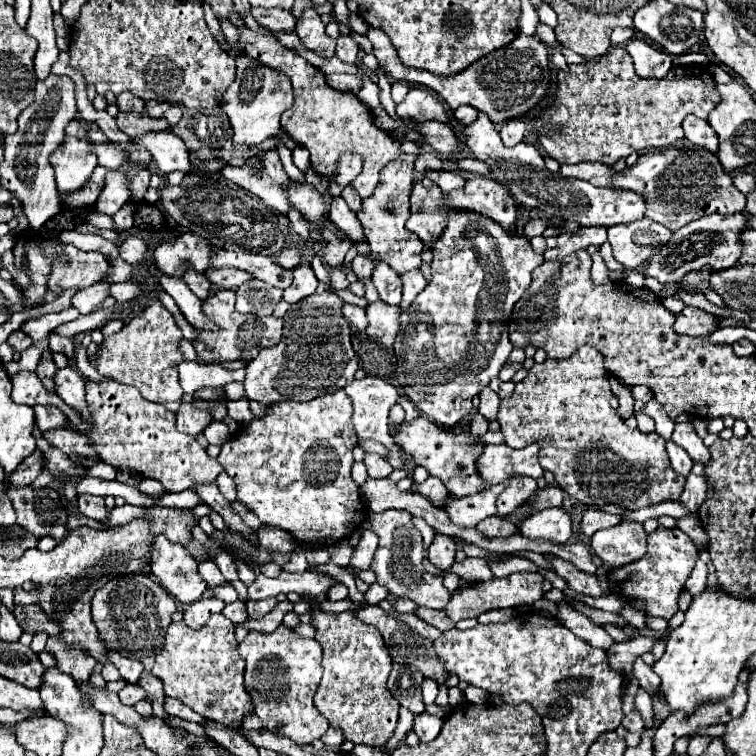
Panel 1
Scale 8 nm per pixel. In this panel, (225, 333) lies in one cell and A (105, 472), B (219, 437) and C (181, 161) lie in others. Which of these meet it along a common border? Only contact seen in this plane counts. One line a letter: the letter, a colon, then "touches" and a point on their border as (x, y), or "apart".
A: apart
B: apart
C: apart

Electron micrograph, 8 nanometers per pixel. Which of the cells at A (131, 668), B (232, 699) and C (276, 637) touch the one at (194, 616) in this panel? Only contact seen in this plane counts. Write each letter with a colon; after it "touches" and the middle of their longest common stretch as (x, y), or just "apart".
A: apart
B: touches (202, 625)
C: apart

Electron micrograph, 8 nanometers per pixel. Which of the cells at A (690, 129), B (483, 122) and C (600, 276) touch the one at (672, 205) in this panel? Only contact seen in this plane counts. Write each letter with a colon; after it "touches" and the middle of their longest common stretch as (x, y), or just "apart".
A: touches (707, 149)
B: touches (607, 186)
C: apart

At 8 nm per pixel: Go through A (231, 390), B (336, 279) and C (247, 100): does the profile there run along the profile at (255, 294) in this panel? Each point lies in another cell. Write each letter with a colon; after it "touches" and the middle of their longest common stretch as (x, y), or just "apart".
A: apart
B: apart
C: apart

